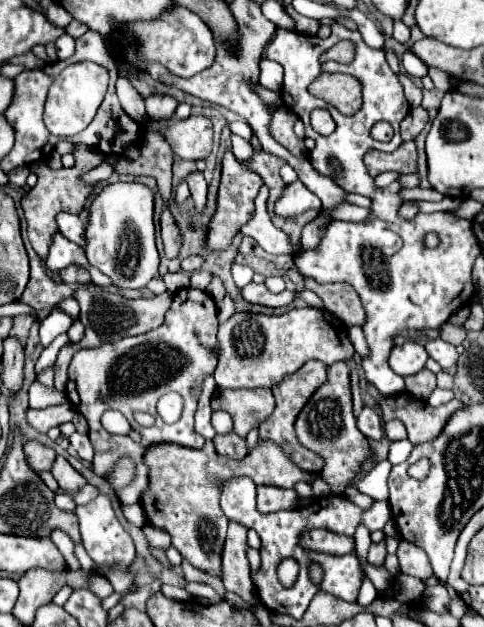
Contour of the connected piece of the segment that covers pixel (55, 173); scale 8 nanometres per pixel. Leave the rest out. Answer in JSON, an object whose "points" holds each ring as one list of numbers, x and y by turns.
{"points":[[77,144,77,150,73,152,73,156,77,158,77,164,73,168,61,168,61,170,51,170,49,166,39,166,35,170,35,174,39,176,35,188,29,190,29,194,23,196,21,200,21,208,25,212,25,220,27,220,27,234,29,234,29,240,31,240,31,246,33,250,41,256,41,258,47,258,49,254,49,246,53,242,53,236,57,234,57,222,55,222,55,216,59,212,69,212,69,214,79,214,87,200,95,194,95,188,91,184,85,184,81,180,81,174,87,172,87,170,93,170,97,168,101,162,103,162,103,154,101,152,95,152,95,148,87,148,85,144]]}

